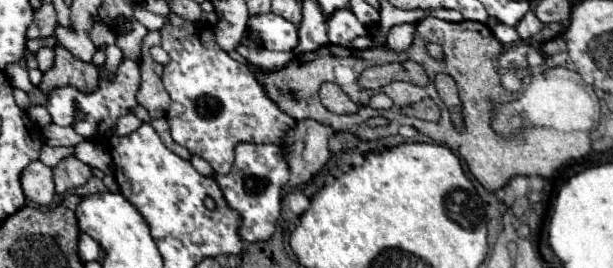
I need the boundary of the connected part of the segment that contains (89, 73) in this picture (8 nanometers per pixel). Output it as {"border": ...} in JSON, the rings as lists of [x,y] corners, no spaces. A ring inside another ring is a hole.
{"border":[[[62,45],[54,47],[54,51],[56,65],[44,73],[44,79],[38,85],[44,95],[50,95],[60,87],[74,87],[82,93],[94,93],[98,89],[98,71],[94,63],[86,65],[78,61],[68,49],[62,49]]]}

